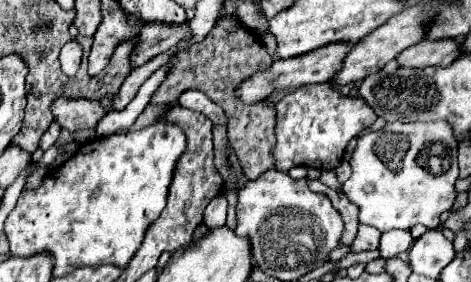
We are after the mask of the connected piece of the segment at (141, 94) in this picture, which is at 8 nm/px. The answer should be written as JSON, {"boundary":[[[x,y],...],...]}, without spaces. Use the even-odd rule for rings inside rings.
{"boundary":[[[158,68],[144,84],[142,88],[138,90],[138,94],[134,96],[134,100],[124,108],[124,110],[112,110],[108,112],[100,124],[96,126],[96,136],[110,136],[114,132],[120,132],[120,130],[126,130],[134,124],[134,120],[142,114],[142,110],[146,108],[146,104],[150,102],[150,96],[154,94],[154,90],[158,88],[158,84],[164,80],[164,72],[166,68]]]}

